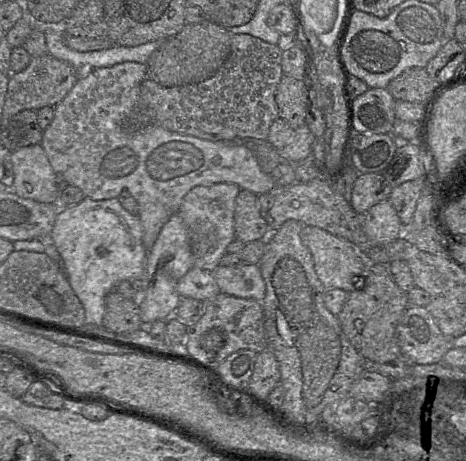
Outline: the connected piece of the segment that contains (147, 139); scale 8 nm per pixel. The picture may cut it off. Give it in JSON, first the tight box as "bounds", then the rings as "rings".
{"bounds":[41,62,278,252],"rings":[[[124,62],[96,69],[87,77],[78,79],[65,98],[54,107],[54,118],[43,131],[41,145],[54,172],[62,175],[68,185],[80,188],[86,197],[99,201],[118,198],[123,191],[129,192],[139,206],[143,244],[148,252],[164,224],[178,212],[184,196],[196,186],[232,183],[256,195],[275,194],[278,186],[270,174],[261,170],[254,152],[242,142],[204,140],[172,132],[157,125],[149,125],[140,130],[127,130],[129,114],[138,105],[140,87],[146,78],[146,65]]]}

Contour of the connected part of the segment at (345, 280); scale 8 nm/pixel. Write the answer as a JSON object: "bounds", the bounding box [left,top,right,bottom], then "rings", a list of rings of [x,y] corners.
{"bounds":[300,226,368,292],"rings":[[[303,226],[300,236],[312,255],[315,272],[325,289],[338,288],[352,292],[364,288],[368,265],[365,252],[349,241],[315,226]]]}

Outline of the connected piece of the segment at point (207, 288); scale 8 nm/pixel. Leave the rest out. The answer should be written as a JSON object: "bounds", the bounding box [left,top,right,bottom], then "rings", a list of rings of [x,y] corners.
{"bounds":[177,267,220,301],"rings":[[[192,267],[177,283],[179,296],[208,301],[220,293],[211,271]]]}

